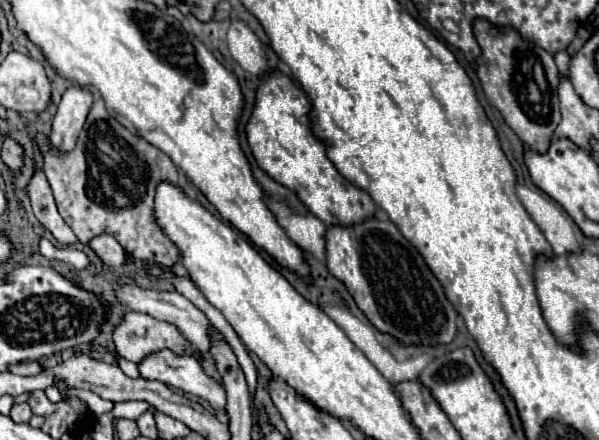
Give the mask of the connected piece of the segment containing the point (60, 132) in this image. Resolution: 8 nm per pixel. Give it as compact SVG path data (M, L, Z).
M73 85L65 91L57 115L53 119L53 131L49 135L49 141L53 147L71 151L77 143L77 137L85 125L87 113L91 111L93 95L85 89L79 89L79 85Z

